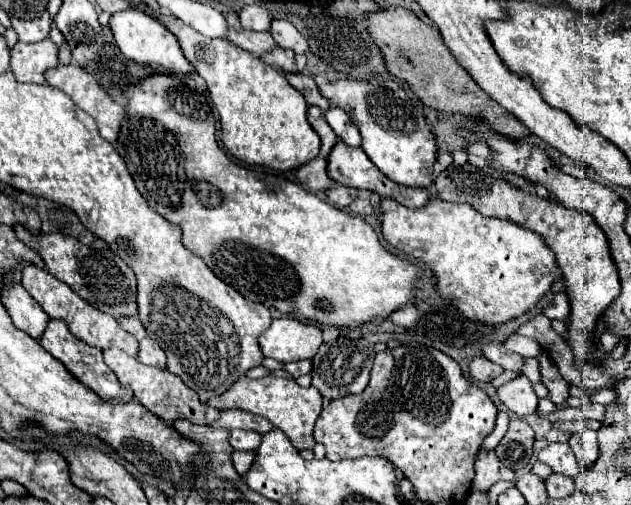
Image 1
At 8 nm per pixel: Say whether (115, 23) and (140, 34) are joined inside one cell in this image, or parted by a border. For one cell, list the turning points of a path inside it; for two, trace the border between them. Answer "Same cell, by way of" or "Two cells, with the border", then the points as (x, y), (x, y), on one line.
Same cell, by way of (133, 41)

